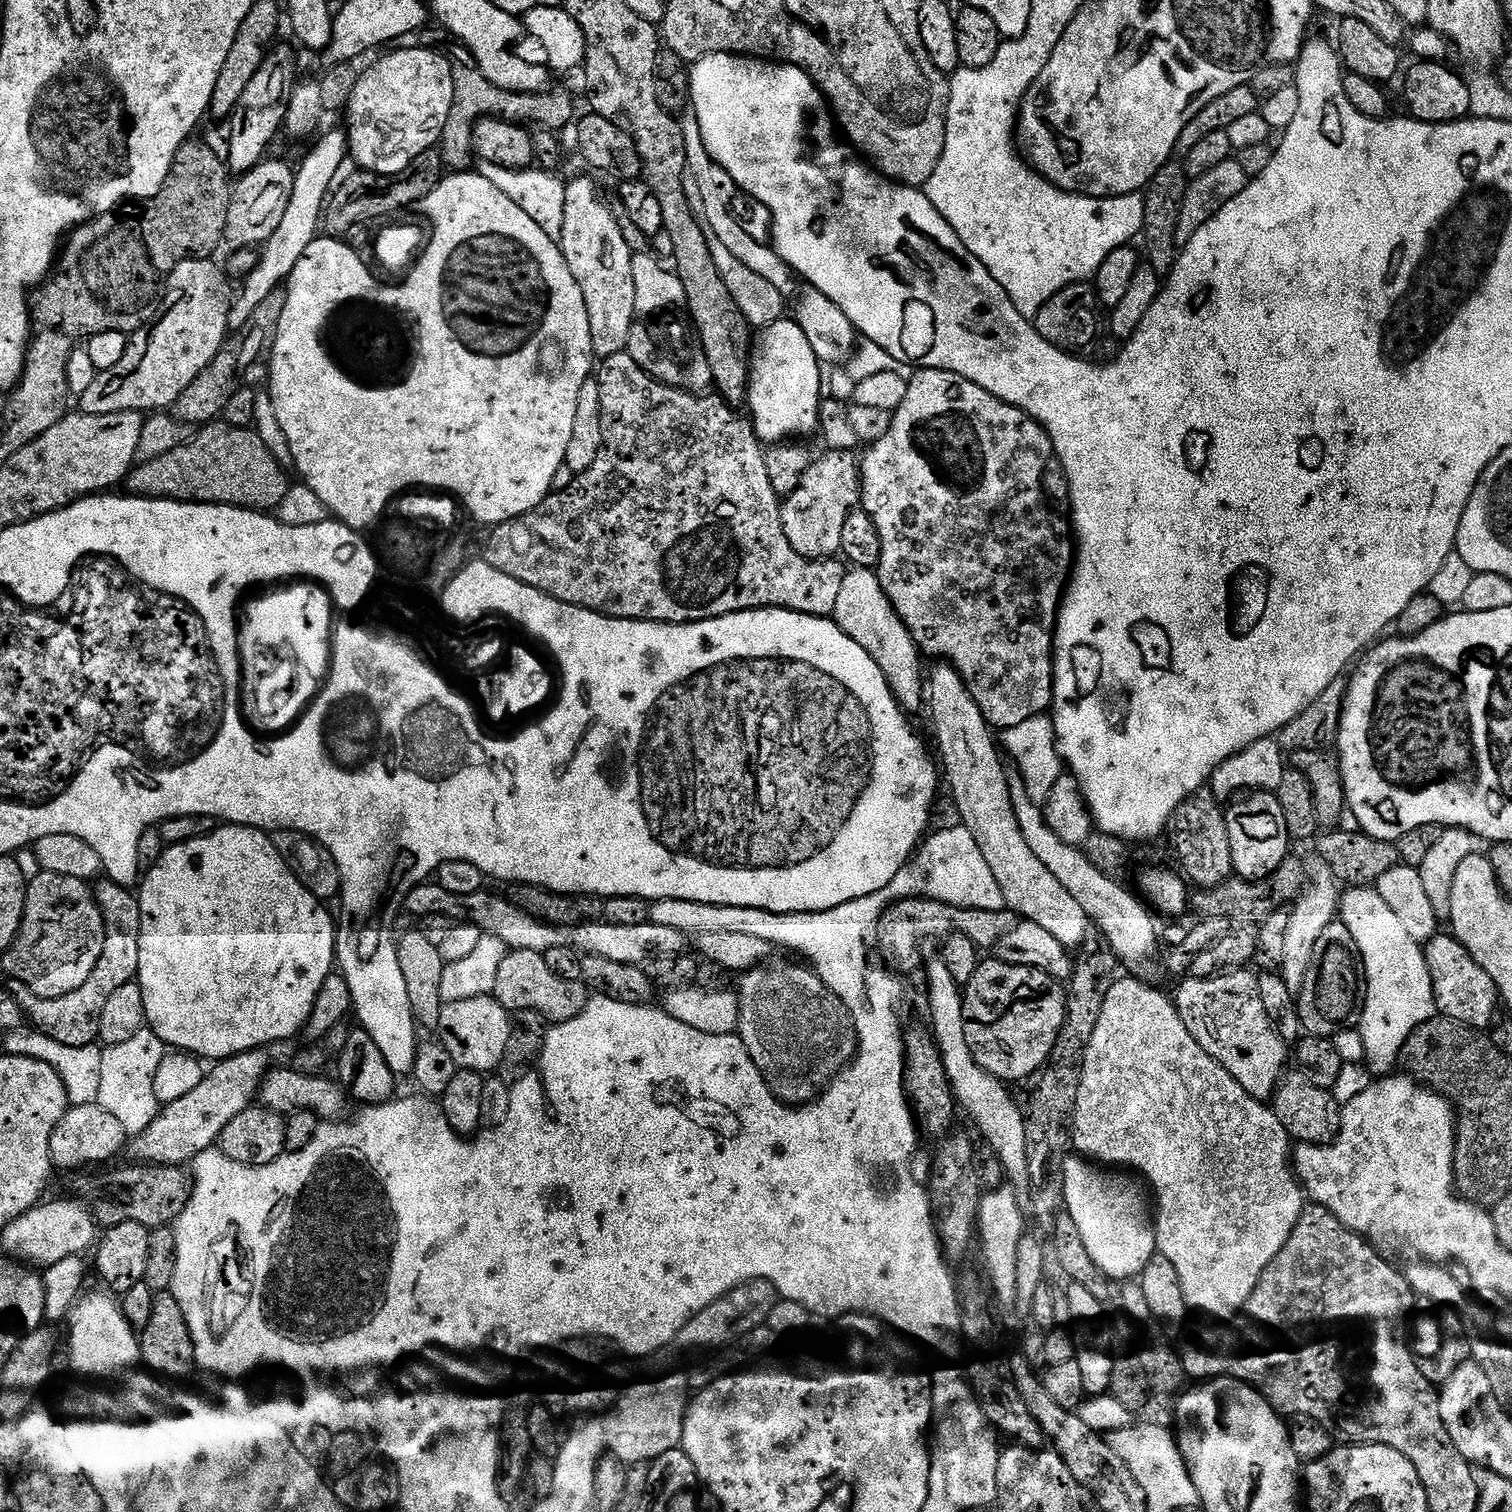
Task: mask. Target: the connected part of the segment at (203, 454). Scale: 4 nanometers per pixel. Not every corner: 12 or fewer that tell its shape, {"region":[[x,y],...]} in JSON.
{"region":[[213,422],[128,473],[131,495],[268,514],[288,475],[255,427]]}

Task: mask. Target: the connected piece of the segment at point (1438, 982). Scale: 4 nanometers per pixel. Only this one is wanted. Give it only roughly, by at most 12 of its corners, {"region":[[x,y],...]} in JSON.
{"region":[[1451,934],[1423,945],[1437,1013],[1491,1029],[1494,978]]}

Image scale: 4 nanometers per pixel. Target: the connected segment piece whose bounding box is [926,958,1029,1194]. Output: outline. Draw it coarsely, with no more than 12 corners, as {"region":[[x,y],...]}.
{"region":[[929,959],[930,1031],[959,1107],[1029,1191],[1025,1113],[966,1044],[964,997]]}

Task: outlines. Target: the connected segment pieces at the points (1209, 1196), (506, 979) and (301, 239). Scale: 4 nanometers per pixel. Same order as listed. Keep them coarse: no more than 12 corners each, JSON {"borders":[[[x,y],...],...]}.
{"borders":[[[1119,977],[1071,1147],[1135,1170],[1189,1311],[1231,1321],[1306,1207],[1294,1144]],[[543,952],[502,958],[492,995],[510,1014],[558,1025],[590,999],[583,980],[555,976]],[[347,131],[326,133],[295,169],[278,230],[243,277],[229,329],[287,281],[318,239],[349,156]]]}

